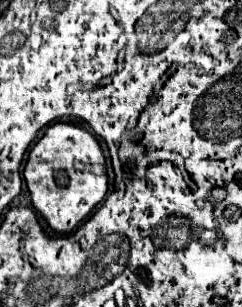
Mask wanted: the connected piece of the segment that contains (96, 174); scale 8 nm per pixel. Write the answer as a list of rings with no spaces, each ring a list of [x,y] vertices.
[[[59,122],[47,128],[43,138],[33,146],[23,176],[33,208],[43,214],[47,224],[59,234],[69,234],[75,230],[107,194],[107,166],[103,148],[91,132],[73,124]]]

